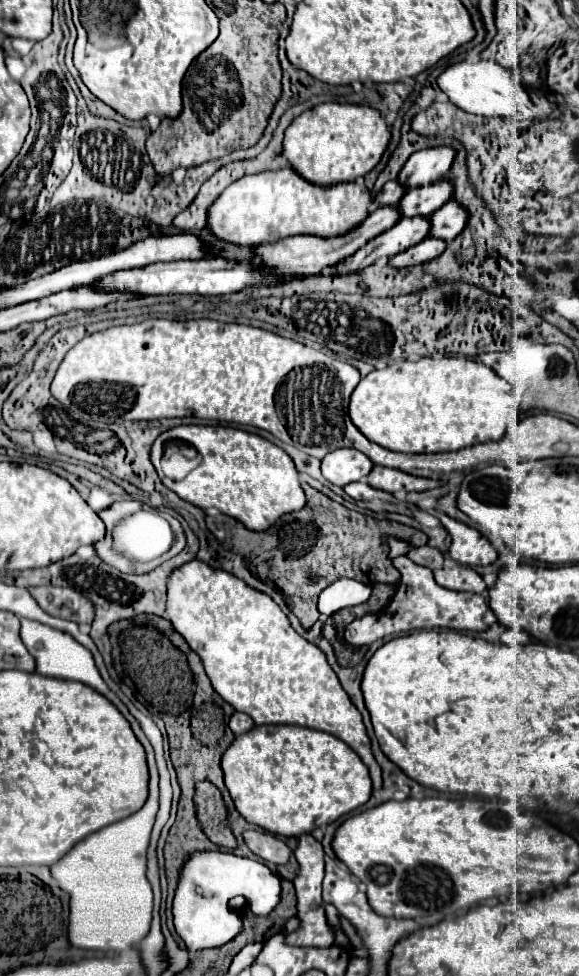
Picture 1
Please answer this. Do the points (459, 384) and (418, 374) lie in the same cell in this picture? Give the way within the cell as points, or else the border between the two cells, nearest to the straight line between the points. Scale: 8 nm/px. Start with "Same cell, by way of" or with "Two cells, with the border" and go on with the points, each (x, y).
Same cell, by way of (439, 382)

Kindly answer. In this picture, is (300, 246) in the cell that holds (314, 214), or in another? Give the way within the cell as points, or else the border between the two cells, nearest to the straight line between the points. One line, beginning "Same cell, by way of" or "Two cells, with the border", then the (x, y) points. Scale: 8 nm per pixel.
Two cells, with the border (261, 245), (262, 243), (273, 243), (293, 236), (309, 235), (314, 237), (330, 238), (340, 237), (340, 235), (345, 235), (346, 233), (350, 232)

